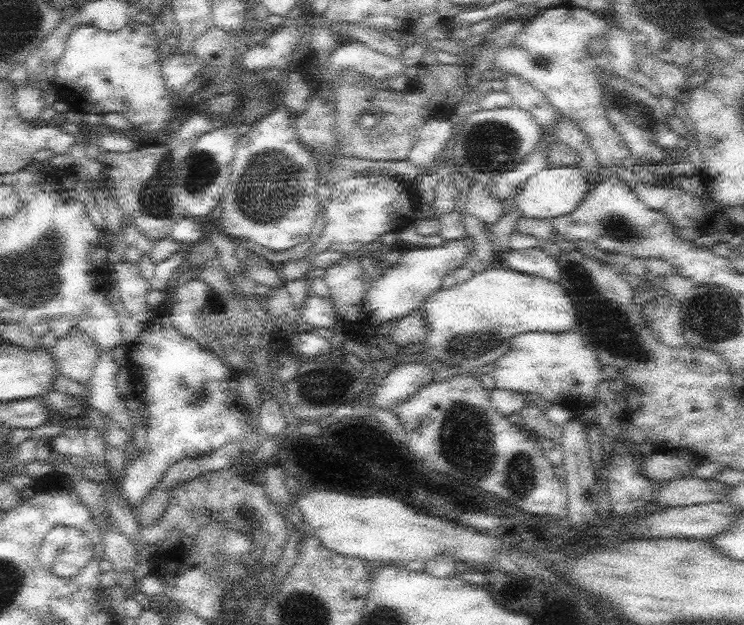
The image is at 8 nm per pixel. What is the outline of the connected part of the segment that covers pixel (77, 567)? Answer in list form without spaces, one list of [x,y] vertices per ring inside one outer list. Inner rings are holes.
[[[55,526],[39,548],[39,564],[61,578],[77,576],[93,558],[93,542],[87,532],[71,526]]]

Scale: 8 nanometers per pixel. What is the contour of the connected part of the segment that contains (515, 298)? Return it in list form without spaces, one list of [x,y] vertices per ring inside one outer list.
[[[507,268],[477,272],[451,290],[439,288],[435,294],[425,298],[417,312],[429,328],[421,342],[423,352],[419,352],[419,364],[433,376],[429,384],[473,376],[479,368],[497,364],[497,360],[509,352],[517,334],[573,332],[577,326],[573,302],[565,296],[559,282],[541,280]]]

